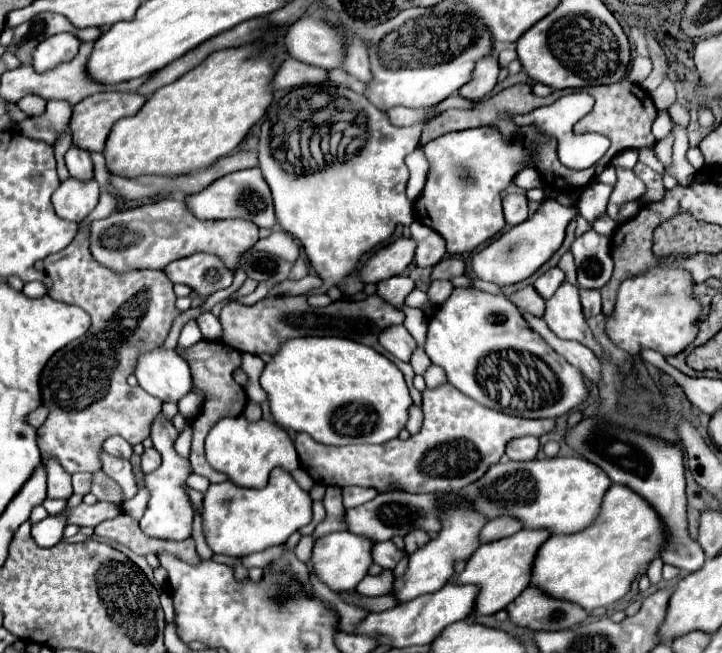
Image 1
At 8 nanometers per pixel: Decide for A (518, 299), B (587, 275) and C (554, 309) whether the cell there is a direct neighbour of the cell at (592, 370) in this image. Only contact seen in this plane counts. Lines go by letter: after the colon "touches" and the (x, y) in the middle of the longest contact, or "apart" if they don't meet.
A: touches (530, 313)
B: apart
C: touches (567, 339)

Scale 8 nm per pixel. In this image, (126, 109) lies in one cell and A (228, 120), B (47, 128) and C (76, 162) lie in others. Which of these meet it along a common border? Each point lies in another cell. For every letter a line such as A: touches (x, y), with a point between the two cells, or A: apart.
A: touches (120, 119)
B: touches (71, 115)
C: touches (81, 148)

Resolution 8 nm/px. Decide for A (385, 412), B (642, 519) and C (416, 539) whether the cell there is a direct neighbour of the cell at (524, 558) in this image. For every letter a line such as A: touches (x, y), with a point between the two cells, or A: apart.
A: apart
B: touches (533, 560)
C: apart

